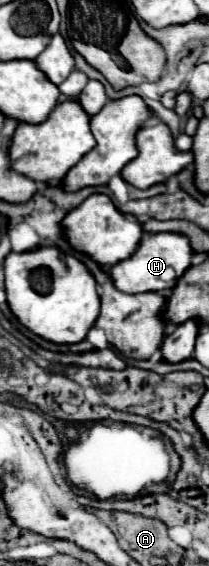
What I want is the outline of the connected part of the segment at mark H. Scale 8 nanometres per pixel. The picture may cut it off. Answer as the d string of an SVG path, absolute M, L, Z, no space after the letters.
M145 233L139 241L137 251L129 259L113 265L109 269L109 277L113 279L115 287L123 293L145 293L145 291L171 289L183 275L183 271L189 267L191 255L193 255L193 249L189 247L189 239L185 235Z

